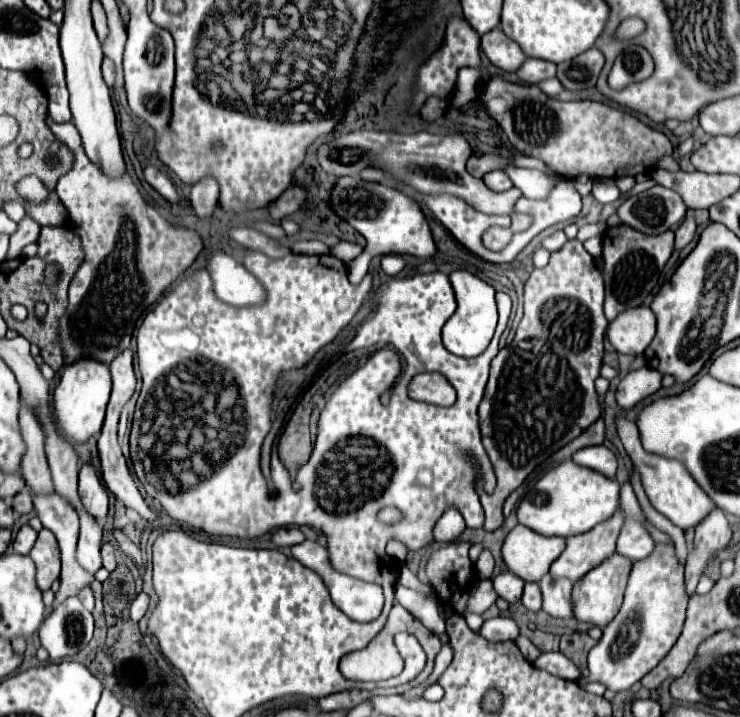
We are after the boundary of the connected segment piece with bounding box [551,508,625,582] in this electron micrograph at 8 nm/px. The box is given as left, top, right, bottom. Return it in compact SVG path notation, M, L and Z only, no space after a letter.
M619 508L613 518L597 524L593 530L579 536L569 536L567 548L551 564L551 574L565 576L571 582L583 578L589 570L599 566L607 556L615 552L615 540L621 532L623 522L625 522L625 514L621 514Z

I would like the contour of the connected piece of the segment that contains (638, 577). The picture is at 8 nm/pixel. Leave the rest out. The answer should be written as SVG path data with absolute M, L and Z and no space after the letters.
M655 542L647 560L633 562L625 602L619 614L603 628L603 638L589 652L589 680L603 682L613 692L629 690L639 682L677 642L685 622L687 600L683 564L677 560L675 546Z

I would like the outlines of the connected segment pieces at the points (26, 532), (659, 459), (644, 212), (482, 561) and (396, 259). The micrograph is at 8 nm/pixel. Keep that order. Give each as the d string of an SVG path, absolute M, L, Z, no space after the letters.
M25 524L17 532L17 538L13 542L13 548L15 548L17 554L29 554L31 548L33 548L33 544L35 544L35 540L37 540L37 532L29 524Z
M617 414L615 424L617 424L617 434L619 434L619 438L621 438L627 454L631 456L633 464L641 472L641 480L643 480L647 498L653 504L653 508L657 512L661 512L665 518L669 518L681 530L695 528L697 522L701 522L703 518L707 518L709 510L715 508L715 502L701 490L701 486L697 486L697 482L685 470L685 466L681 466L681 462L677 462L677 460L669 460L669 458L645 452L643 446L641 446L641 440L639 440L637 426L631 420L627 420L623 414Z
M653 186L631 196L617 208L621 222L643 234L661 234L675 228L685 218L685 212L681 196L663 186Z
M485 548L485 550L481 552L481 556L479 556L479 560L477 560L477 566L475 566L479 578L491 578L491 574L493 574L493 566L495 566L493 556L491 556L489 548Z
M387 254L382 257L380 265L384 273L395 276L405 267L405 260L401 255Z

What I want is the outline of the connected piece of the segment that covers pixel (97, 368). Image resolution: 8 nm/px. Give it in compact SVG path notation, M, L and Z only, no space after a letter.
M81 358L81 362L73 362L73 366L65 366L61 374L61 382L53 394L53 408L55 408L57 426L69 442L81 444L101 430L109 394L111 394L109 364L93 362L93 358Z

